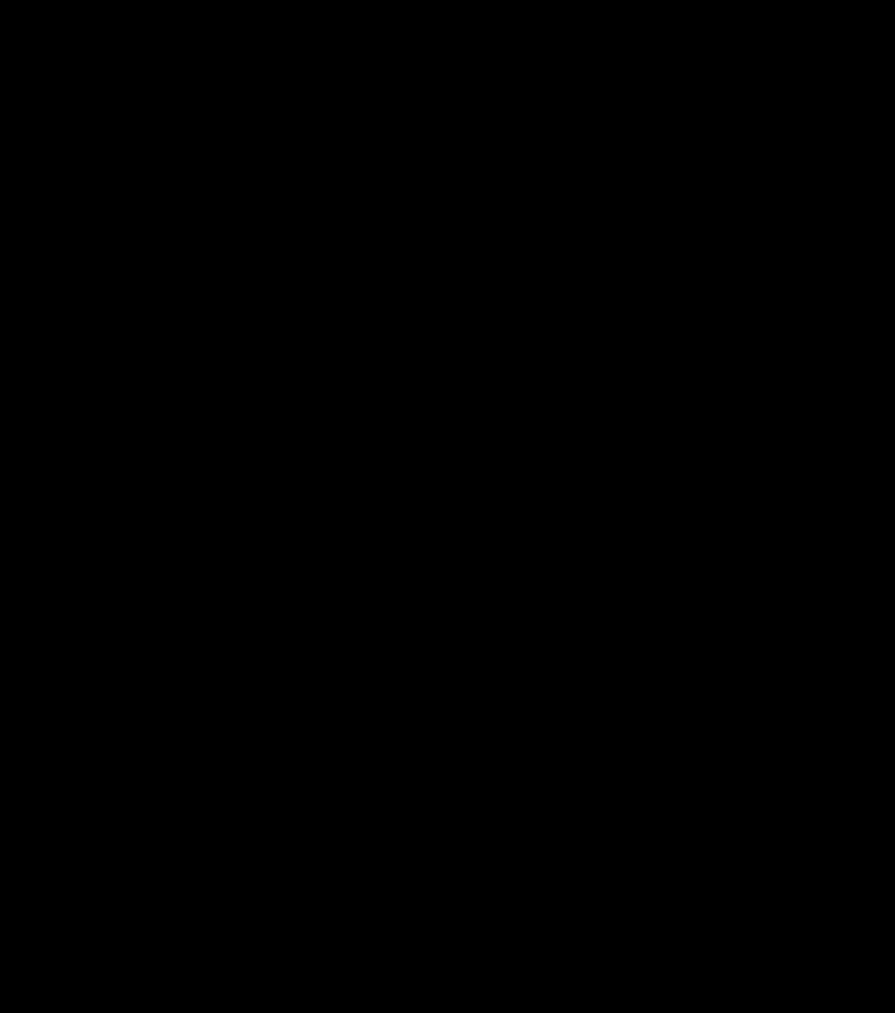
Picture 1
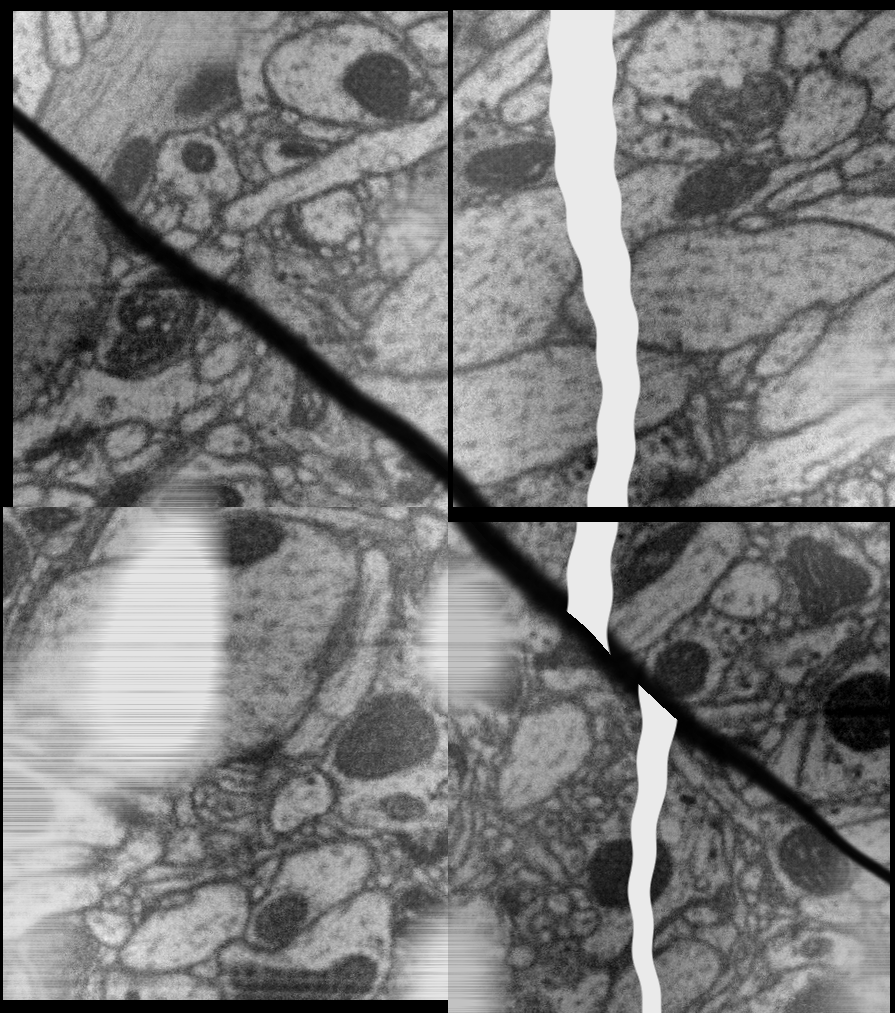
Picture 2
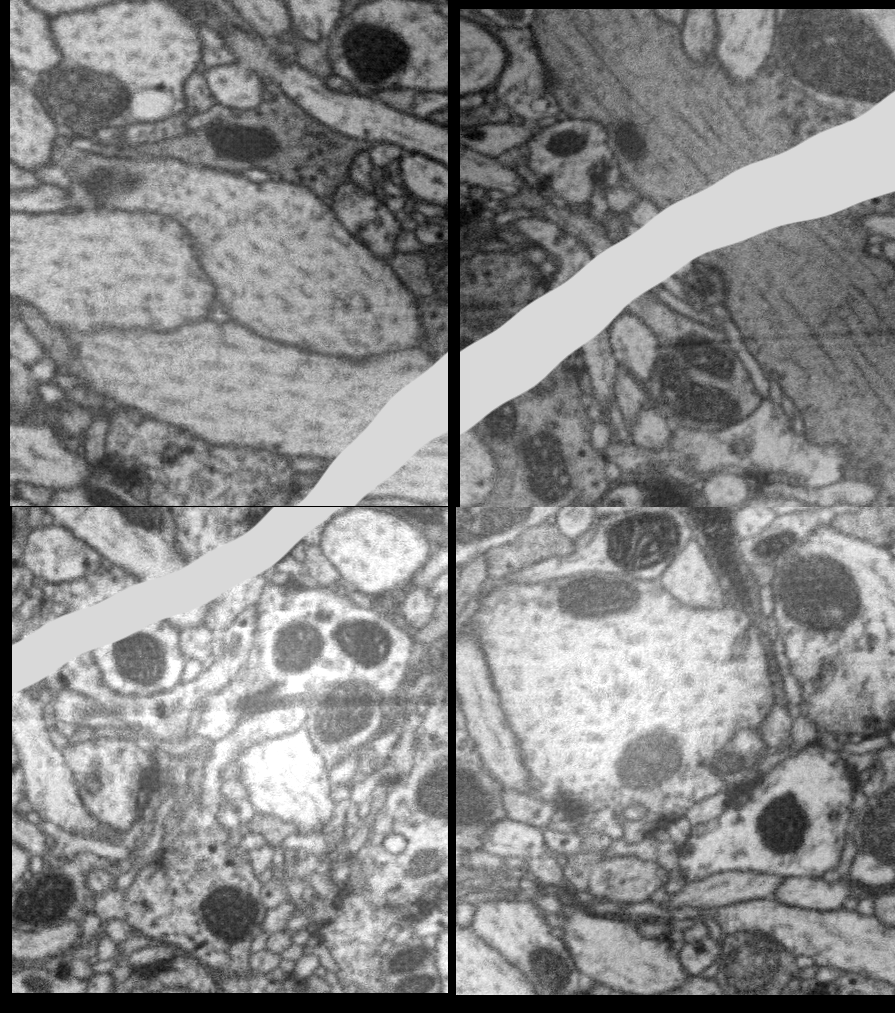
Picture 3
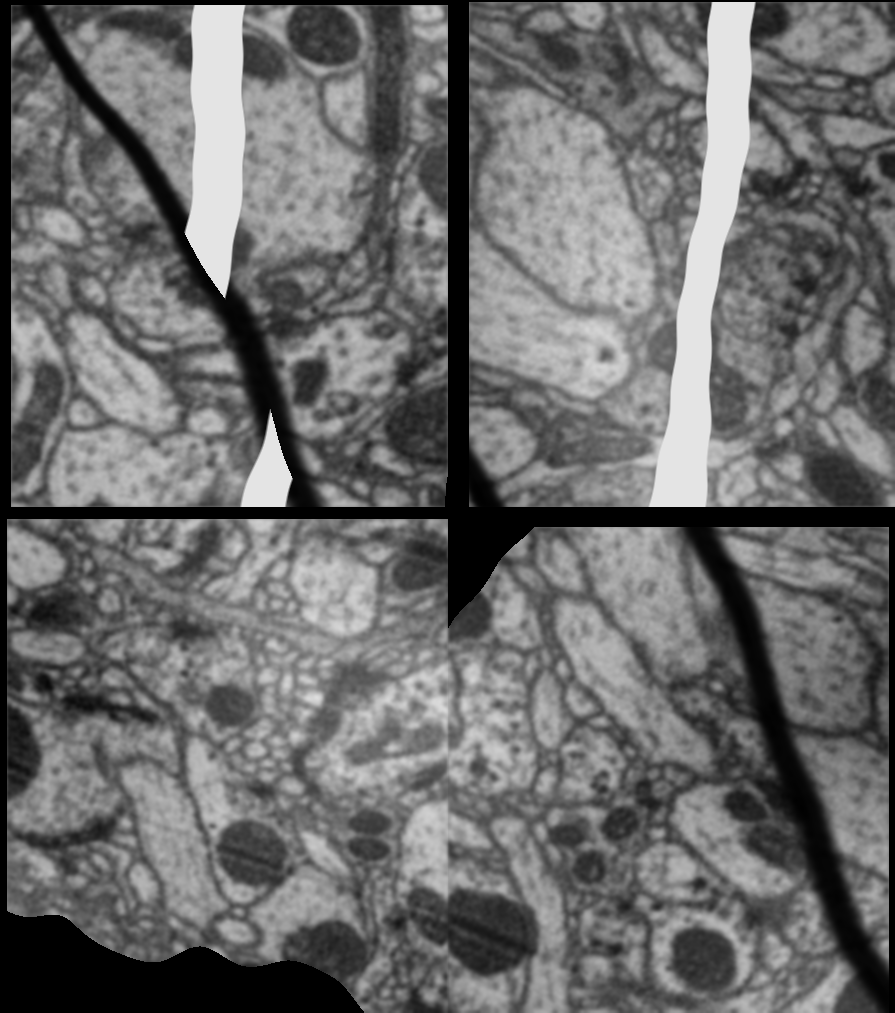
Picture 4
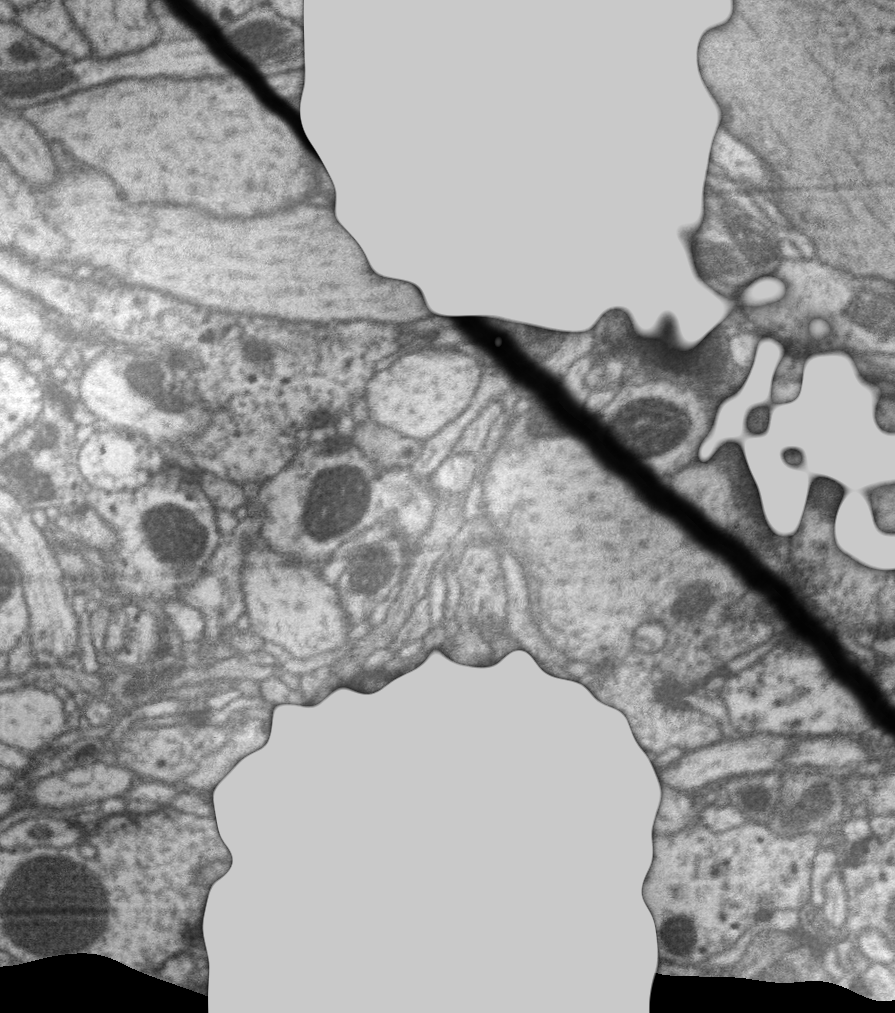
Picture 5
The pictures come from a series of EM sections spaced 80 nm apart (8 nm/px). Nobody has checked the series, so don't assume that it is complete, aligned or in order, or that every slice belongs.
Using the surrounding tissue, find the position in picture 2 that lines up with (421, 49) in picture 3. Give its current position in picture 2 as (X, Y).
(333, 71)

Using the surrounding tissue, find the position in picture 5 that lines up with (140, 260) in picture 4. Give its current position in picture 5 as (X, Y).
(621, 688)

